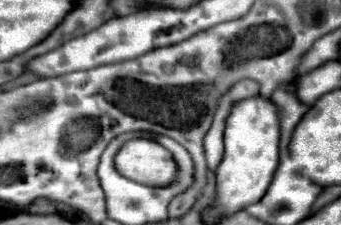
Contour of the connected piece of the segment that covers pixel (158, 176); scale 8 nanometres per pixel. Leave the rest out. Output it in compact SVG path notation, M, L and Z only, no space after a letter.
M133 139L117 153L117 171L151 187L171 185L179 173L173 155L153 139Z

